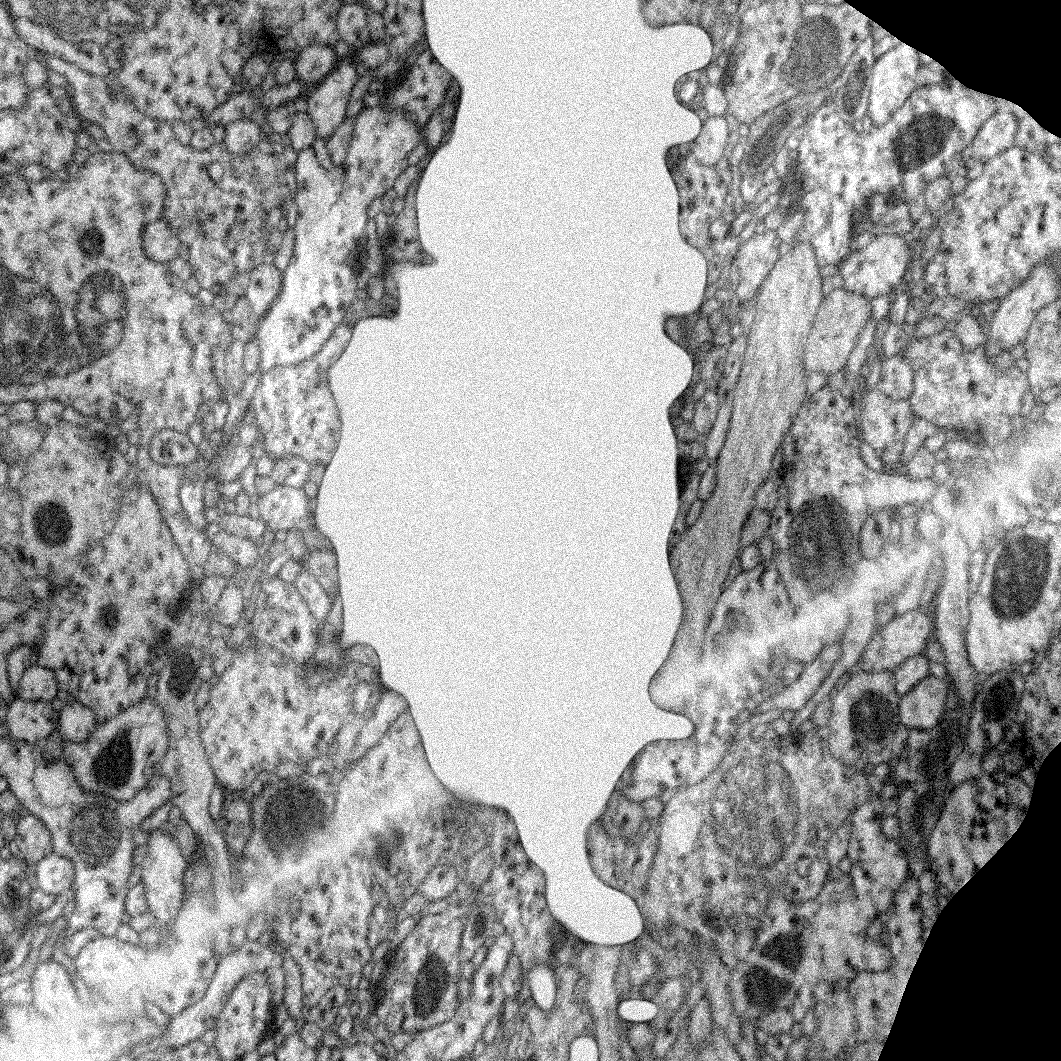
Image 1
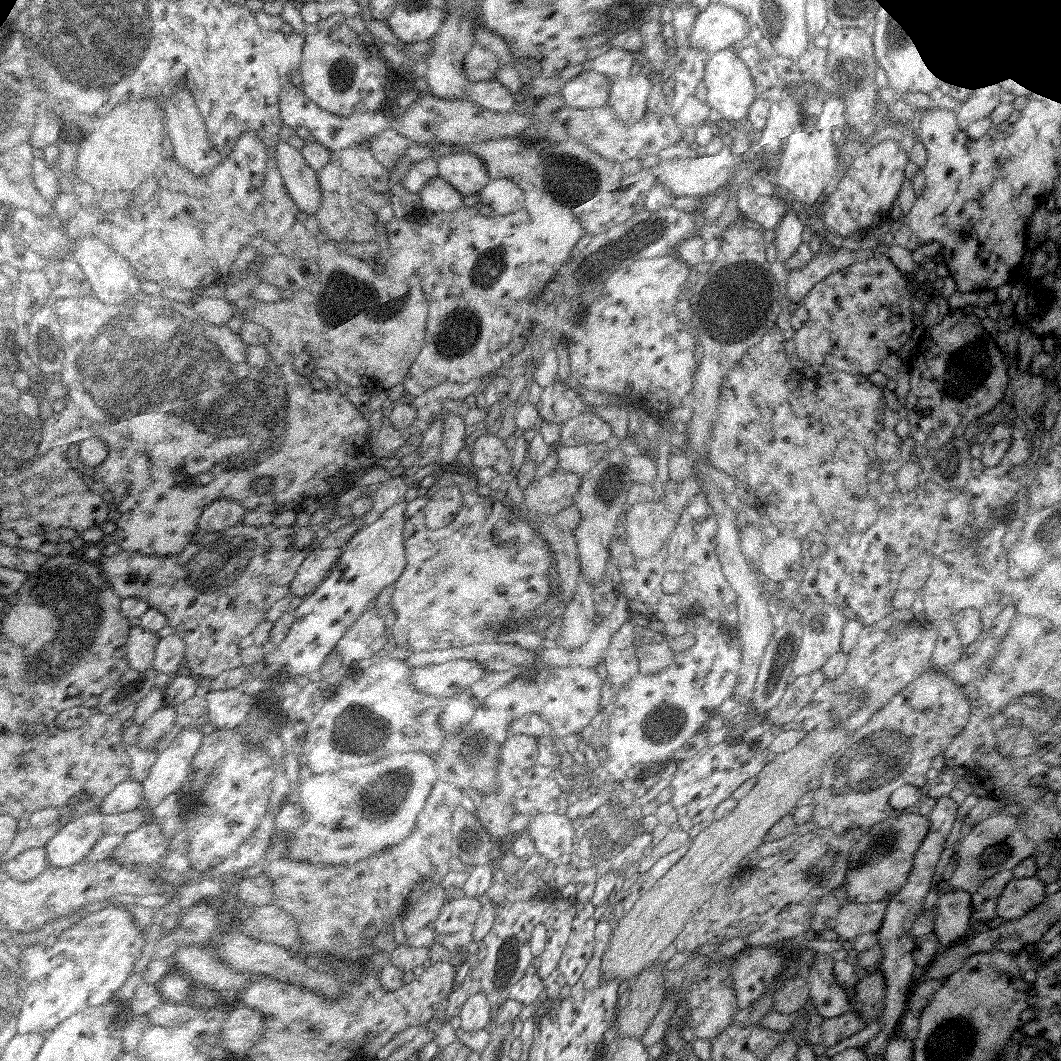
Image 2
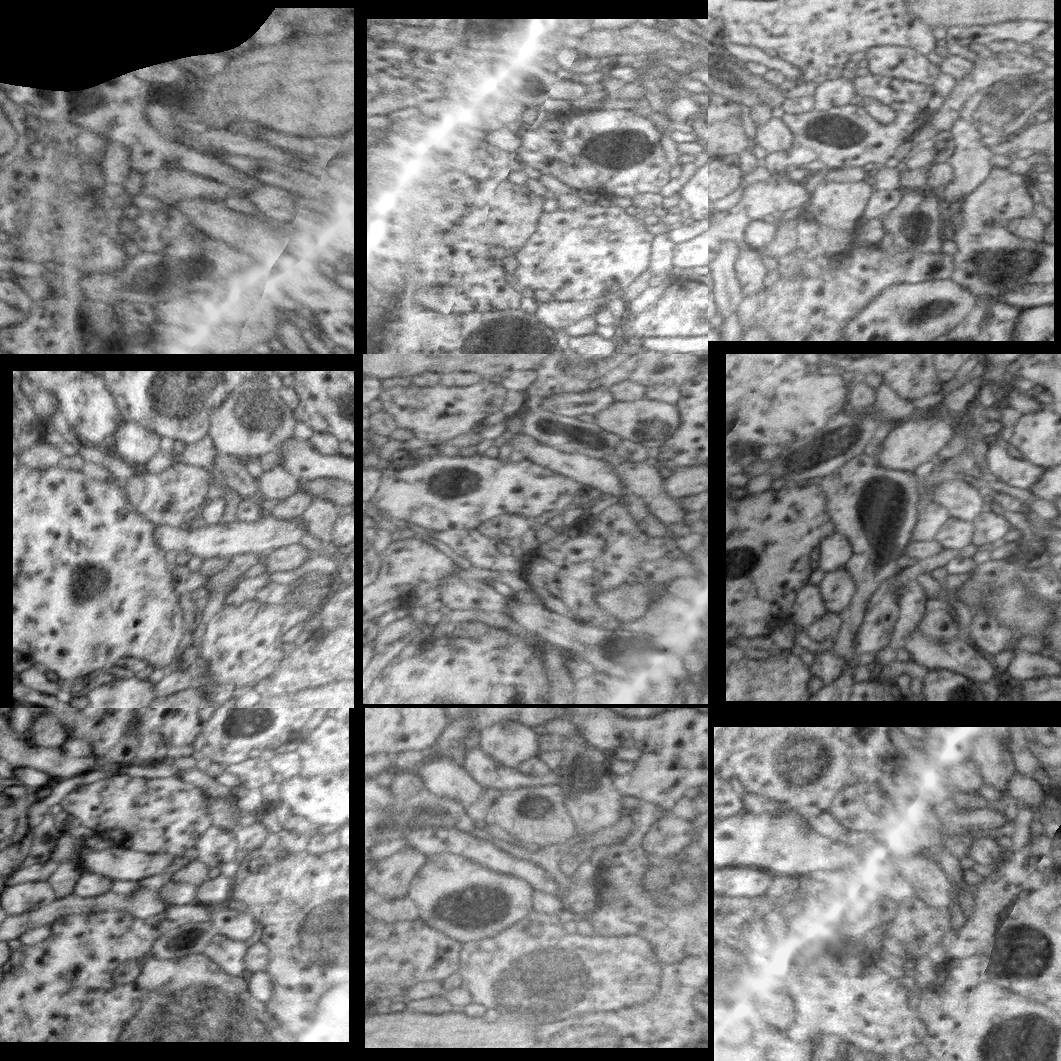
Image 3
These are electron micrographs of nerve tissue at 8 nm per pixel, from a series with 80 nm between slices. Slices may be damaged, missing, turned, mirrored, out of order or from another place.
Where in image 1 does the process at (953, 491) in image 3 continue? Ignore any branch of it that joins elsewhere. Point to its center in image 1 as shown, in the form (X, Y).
(54, 874)

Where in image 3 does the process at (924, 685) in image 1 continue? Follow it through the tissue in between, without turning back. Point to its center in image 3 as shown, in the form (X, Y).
(504, 744)

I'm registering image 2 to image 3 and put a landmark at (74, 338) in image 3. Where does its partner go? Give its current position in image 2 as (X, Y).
(966, 566)

